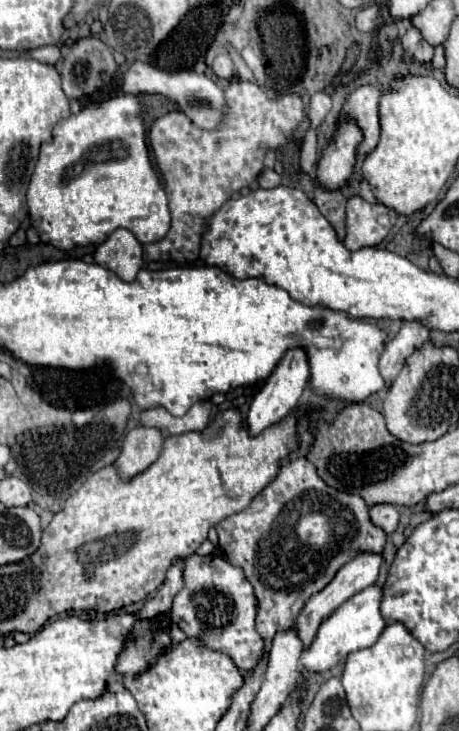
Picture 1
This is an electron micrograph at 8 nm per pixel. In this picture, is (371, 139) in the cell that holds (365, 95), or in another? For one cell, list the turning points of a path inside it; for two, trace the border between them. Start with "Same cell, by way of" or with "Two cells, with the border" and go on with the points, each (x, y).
Same cell, by way of (369, 114)

